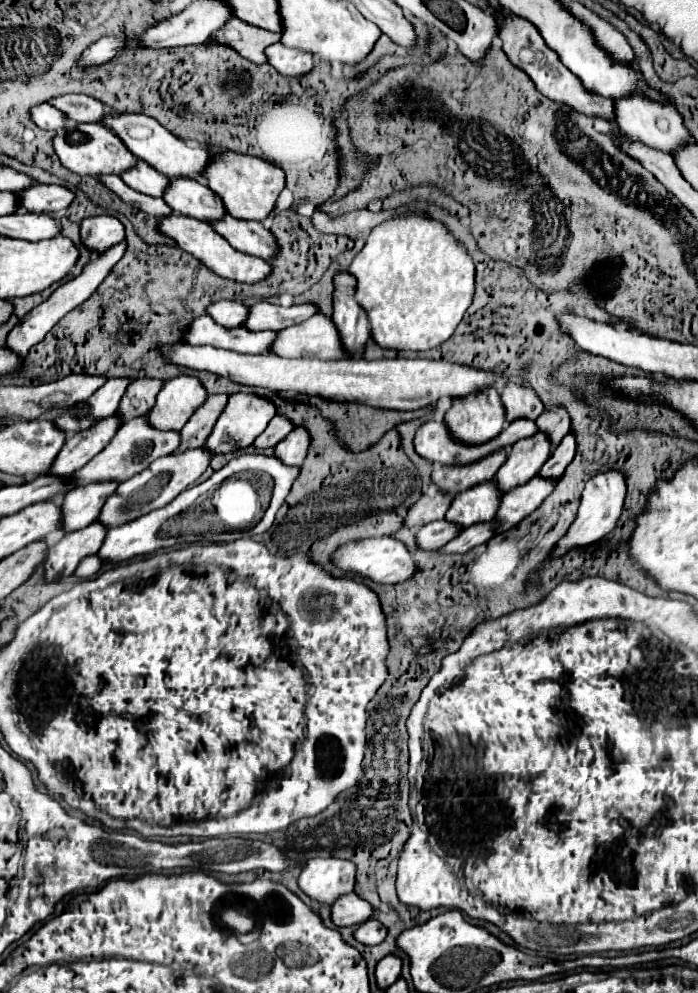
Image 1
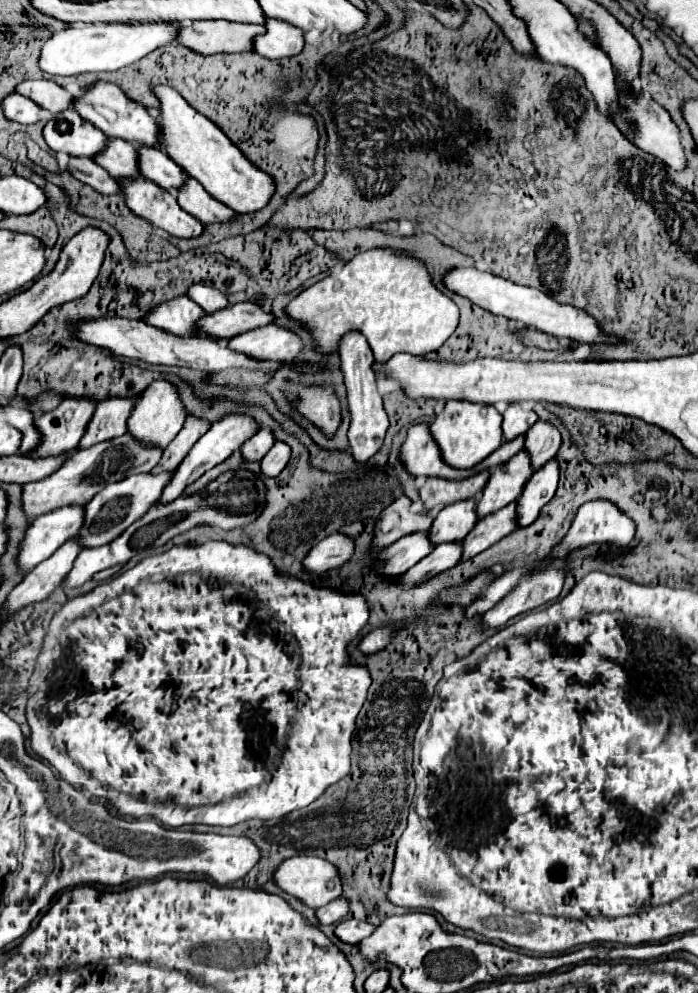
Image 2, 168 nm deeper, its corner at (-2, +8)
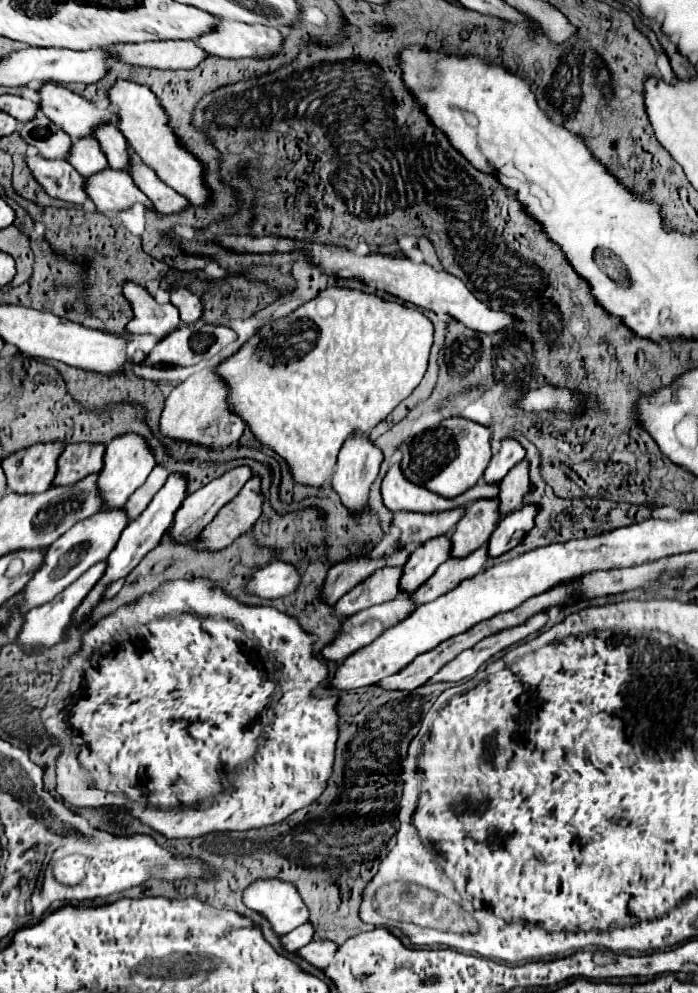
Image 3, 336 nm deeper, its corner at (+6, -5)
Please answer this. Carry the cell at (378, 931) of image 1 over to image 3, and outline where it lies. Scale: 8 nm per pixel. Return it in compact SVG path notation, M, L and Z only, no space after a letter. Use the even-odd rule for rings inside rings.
M324 940L324 942L310 942L304 948L298 950L298 954L308 960L310 964L314 964L316 968L326 968L328 964L332 964L334 954L338 950L338 944L332 940Z

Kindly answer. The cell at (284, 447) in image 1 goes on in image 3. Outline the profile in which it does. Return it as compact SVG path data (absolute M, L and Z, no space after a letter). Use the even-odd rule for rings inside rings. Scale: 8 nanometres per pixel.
M254 474L244 484L240 494L228 506L224 506L216 514L216 518L204 528L204 532L200 534L198 548L208 548L208 550L226 548L228 544L232 544L232 540L238 534L250 532L252 524L262 514L262 504L264 504L262 480L260 476Z

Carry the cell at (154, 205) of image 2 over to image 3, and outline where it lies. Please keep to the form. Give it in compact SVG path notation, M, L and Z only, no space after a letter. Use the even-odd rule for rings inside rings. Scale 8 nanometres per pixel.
M112 168L88 178L88 196L102 214L118 214L132 208L134 204L142 204L144 208L154 210L152 202L134 184L132 176L128 176L128 172L116 172Z

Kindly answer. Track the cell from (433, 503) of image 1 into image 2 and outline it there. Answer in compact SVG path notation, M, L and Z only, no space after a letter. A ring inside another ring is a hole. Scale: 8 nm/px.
M396 497L378 517L374 539L372 539L372 551L386 549L394 541L398 541L404 535L412 535L418 531L428 531L432 525L432 519L426 513L410 513L410 499L408 497Z

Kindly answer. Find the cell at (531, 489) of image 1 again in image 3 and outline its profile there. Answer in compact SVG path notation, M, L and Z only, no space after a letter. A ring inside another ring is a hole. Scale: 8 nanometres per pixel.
M480 546L478 550L470 552L464 558L454 558L454 556L448 558L444 564L440 564L440 568L436 570L436 576L432 576L432 580L428 580L428 584L422 584L416 590L416 606L424 604L424 602L432 602L438 596L456 588L462 580L476 576L478 572L482 572L486 560L488 560L486 546Z

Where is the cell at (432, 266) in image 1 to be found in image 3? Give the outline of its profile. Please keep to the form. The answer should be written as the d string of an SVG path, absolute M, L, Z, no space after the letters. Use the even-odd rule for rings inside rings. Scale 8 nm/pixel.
M332 286L322 290L314 300L306 302L304 306L300 306L298 310L294 310L292 314L272 320L270 324L266 324L260 334L256 334L252 340L248 340L236 354L232 354L230 358L226 358L218 372L222 378L228 380L230 384L230 408L240 414L246 424L252 428L252 432L256 434L256 438L262 444L268 444L272 450L276 450L292 468L292 474L298 482L302 484L312 484L312 486L322 486L330 474L332 468L336 464L336 456L338 450L342 446L342 442L354 432L354 430L364 430L370 432L378 422L382 422L404 398L408 398L408 394L420 384L426 368L428 368L428 358L430 358L430 350L434 344L434 326L432 322L418 312L418 308L410 308L404 306L402 302L388 302L376 294L368 294L362 290L354 290L354 288L344 288L344 286Z

